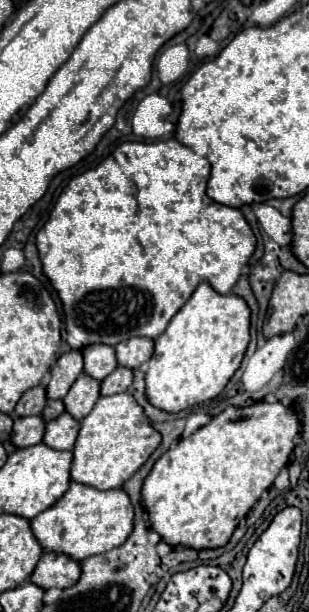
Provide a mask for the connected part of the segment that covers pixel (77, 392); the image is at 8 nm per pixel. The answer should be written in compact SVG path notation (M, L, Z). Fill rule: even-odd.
M82 373L62 401L68 413L72 413L76 419L84 419L96 405L98 397L100 397L100 381Z

